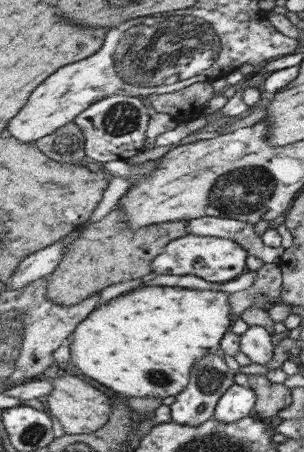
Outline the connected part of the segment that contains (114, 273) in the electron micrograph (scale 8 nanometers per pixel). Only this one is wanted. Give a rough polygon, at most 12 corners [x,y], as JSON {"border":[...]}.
{"border":[[116,205],[69,244],[49,299],[75,306],[153,272],[183,220],[133,231]]}

